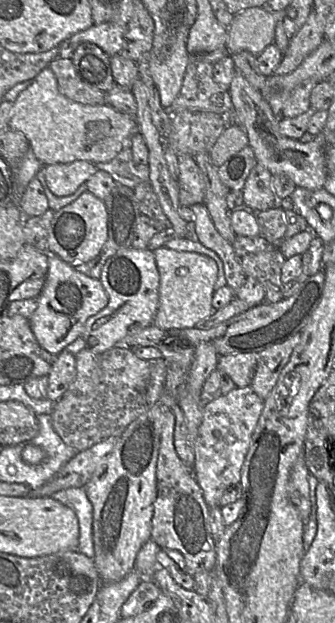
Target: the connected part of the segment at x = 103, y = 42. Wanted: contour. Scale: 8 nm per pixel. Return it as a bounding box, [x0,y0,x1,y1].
[58,22,126,59]

